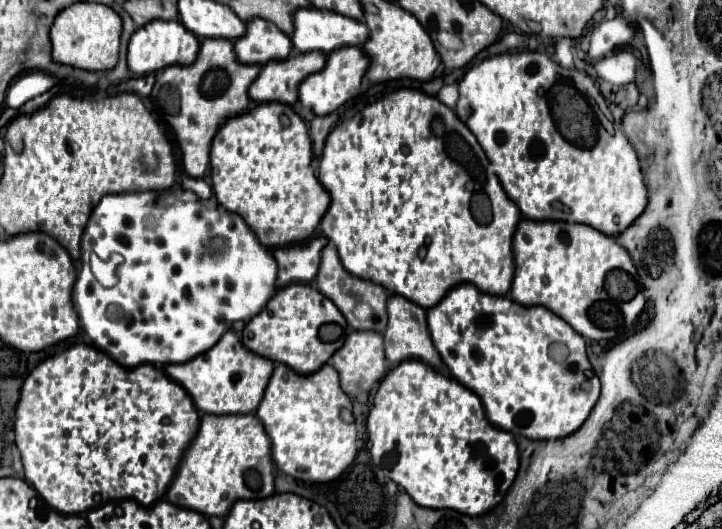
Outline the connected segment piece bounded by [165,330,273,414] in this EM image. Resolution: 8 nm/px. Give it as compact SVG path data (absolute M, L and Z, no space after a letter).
M227 330L219 342L209 348L205 354L183 362L169 364L165 372L171 380L181 384L187 394L193 398L193 404L199 412L207 414L247 414L255 412L263 398L263 390L271 378L273 362L267 358L259 358L251 350L247 350L233 330Z

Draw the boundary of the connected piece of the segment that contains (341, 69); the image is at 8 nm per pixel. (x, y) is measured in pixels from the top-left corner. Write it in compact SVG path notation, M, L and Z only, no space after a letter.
M343 46L337 48L329 54L327 64L323 70L309 74L301 84L299 84L299 104L303 108L311 108L317 116L325 116L331 114L333 110L337 110L341 104L345 104L347 100L355 98L359 94L359 84L363 74L369 68L369 56L357 48L357 46Z

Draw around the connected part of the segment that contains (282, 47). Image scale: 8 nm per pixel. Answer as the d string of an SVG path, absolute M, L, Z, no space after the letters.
M253 18L245 24L245 34L235 40L235 54L239 62L263 66L265 62L281 60L291 54L289 36L273 22Z

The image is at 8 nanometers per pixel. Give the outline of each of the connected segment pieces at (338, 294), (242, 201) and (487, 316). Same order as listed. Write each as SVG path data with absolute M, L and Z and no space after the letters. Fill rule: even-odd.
M331 242L321 250L321 266L319 266L319 272L317 272L315 282L317 282L317 288L321 290L321 294L325 294L329 300L335 302L335 306L341 310L341 314L345 316L345 320L347 320L347 324L349 324L351 328L355 328L355 330L377 330L377 332L381 332L381 334L385 332L385 326L387 326L387 310L385 310L387 290L385 290L383 286L379 286L379 284L373 284L373 282L369 282L369 280L361 280L361 278L349 274L349 272L343 268L343 264L341 264L341 260L339 260L339 256L337 256L337 250L335 250L335 246L333 246ZM359 302L367 302L367 304L373 308L373 312L375 312L375 318L373 318L373 320L361 322L361 320L357 320L357 318L351 314L353 308L355 308Z
M263 102L247 112L231 116L219 126L211 144L211 188L217 202L229 212L241 214L241 218L245 218L249 228L257 234L259 242L267 248L279 248L311 238L325 210L329 208L329 194L315 178L311 168L309 130L303 118L291 106L279 102ZM281 112L287 112L291 120L287 128L283 128L279 122Z
M463 282L427 310L427 324L449 374L481 398L489 422L515 436L531 440L569 436L585 422L599 398L599 378L591 370L585 340L563 318L557 318L557 314L543 306L521 306L509 296L485 294L473 284Z

